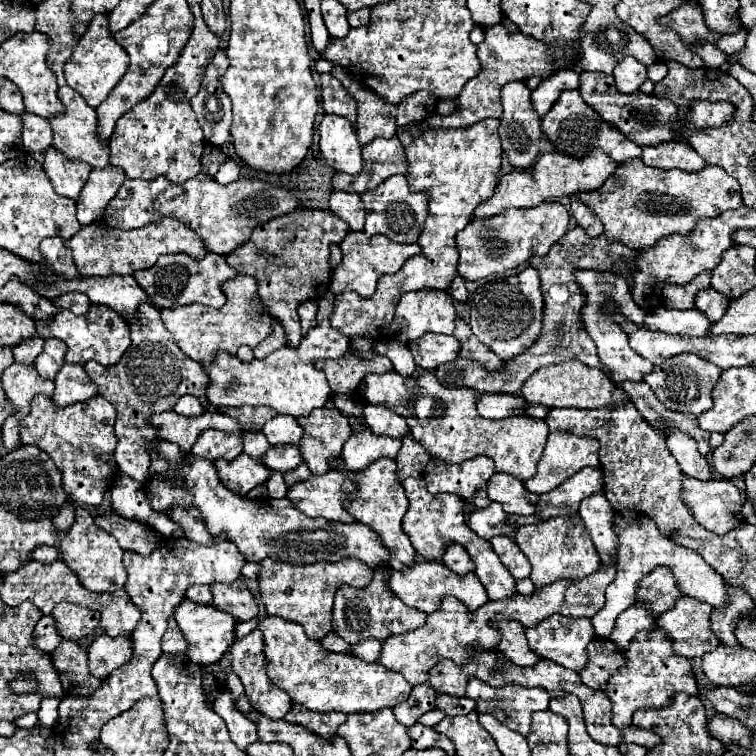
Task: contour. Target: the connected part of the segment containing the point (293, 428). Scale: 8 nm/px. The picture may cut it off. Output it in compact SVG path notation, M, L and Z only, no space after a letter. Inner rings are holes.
M278 414L264 424L262 434L266 436L266 440L272 446L276 446L276 444L298 444L304 430L296 424L296 418Z

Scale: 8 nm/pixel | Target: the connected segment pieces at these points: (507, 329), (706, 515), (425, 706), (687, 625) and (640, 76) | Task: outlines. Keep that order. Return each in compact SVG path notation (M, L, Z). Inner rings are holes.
M528 266L516 276L486 282L470 298L470 328L496 356L502 360L514 358L532 346L536 336L540 336L540 316L542 316L542 292L540 278L536 270Z
M684 474L680 498L690 508L694 520L710 532L726 534L742 522L742 496L738 488L728 480L704 482Z
M418 684L418 686L414 686L410 698L406 702L396 704L392 710L394 710L394 716L400 724L412 726L418 722L418 718L422 714L436 708L434 702L436 702L436 692L428 684Z
M682 596L676 600L674 608L658 616L656 622L672 640L674 652L692 660L712 652L720 644L710 628L710 612L712 606Z
M624 58L612 72L616 80L616 88L624 94L636 92L640 84L646 80L646 68L636 58Z

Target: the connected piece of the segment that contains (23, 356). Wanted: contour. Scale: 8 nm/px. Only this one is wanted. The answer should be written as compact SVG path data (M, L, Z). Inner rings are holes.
M36 332L36 336L32 336L30 340L24 340L12 348L14 360L20 364L34 364L34 358L42 350L42 346L44 346L44 336Z

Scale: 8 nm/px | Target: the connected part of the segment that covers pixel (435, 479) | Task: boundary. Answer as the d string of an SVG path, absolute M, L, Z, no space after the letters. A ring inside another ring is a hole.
M476 456L462 464L446 464L438 458L432 458L424 470L424 480L430 494L452 492L468 504L480 508L490 504L486 486L494 472L494 464L486 456Z

